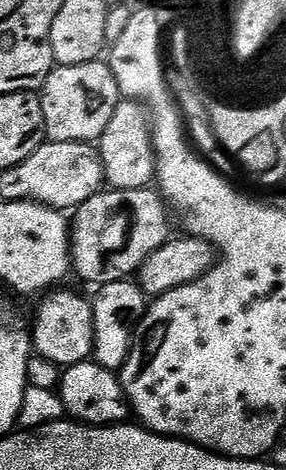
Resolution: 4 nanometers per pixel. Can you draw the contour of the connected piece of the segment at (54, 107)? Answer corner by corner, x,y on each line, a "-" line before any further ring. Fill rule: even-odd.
98,59
81,66
58,65
43,83
41,99
47,140
89,144
99,141
101,134
105,134
105,126
109,126
113,110
117,110
121,93
110,63

